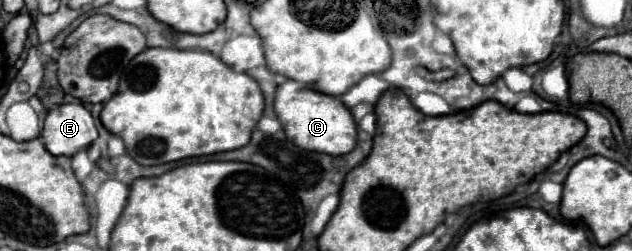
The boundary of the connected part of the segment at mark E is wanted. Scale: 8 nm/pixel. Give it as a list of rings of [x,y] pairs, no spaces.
[[[62,104],[48,112],[42,140],[54,156],[72,156],[98,138],[90,112],[82,104]]]

